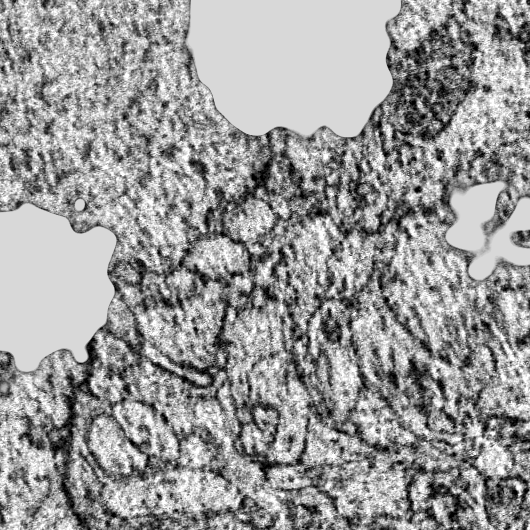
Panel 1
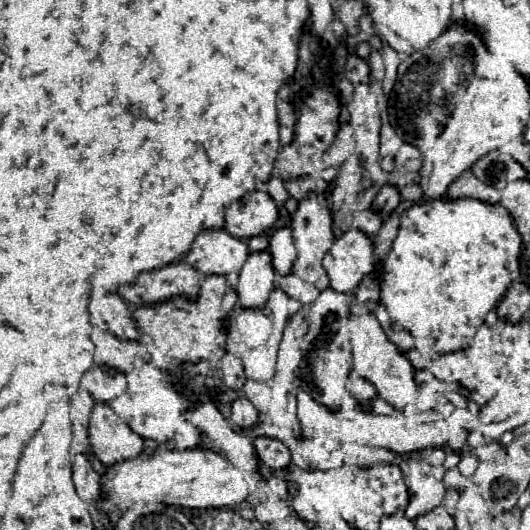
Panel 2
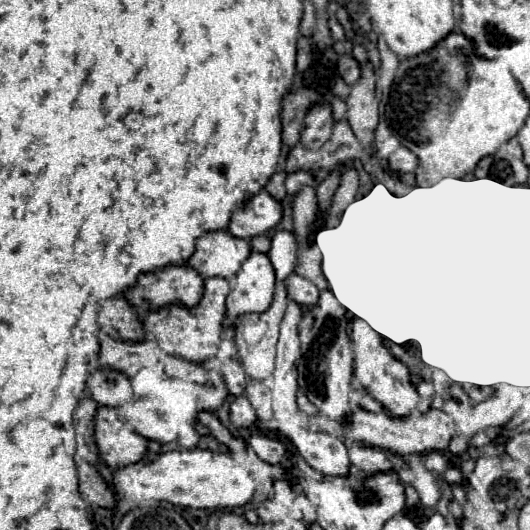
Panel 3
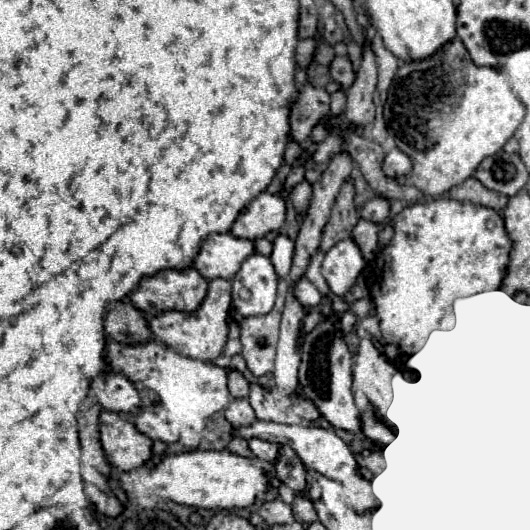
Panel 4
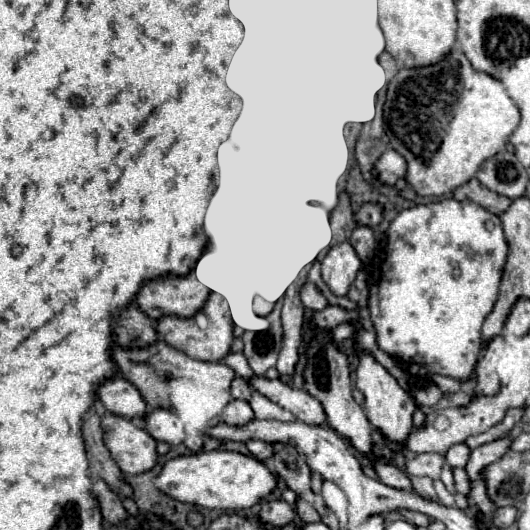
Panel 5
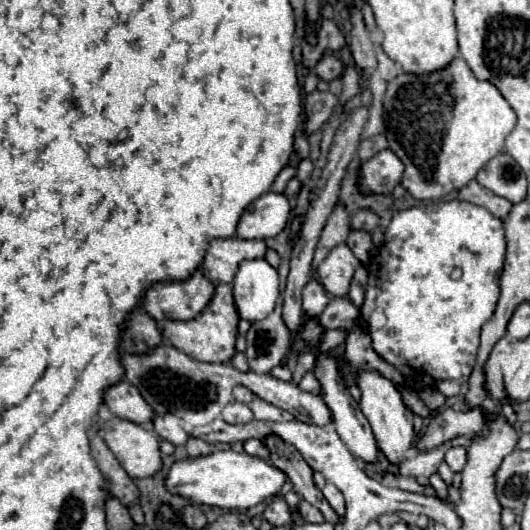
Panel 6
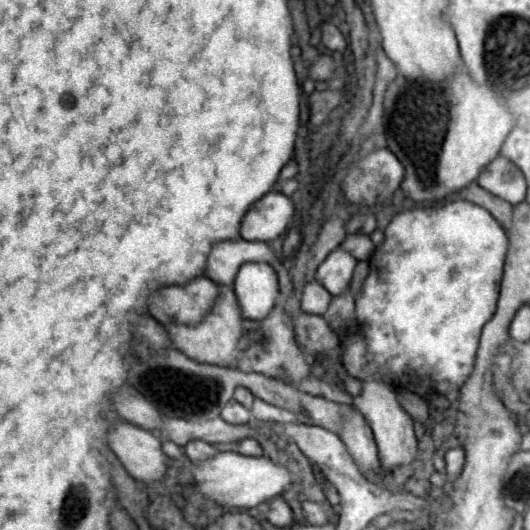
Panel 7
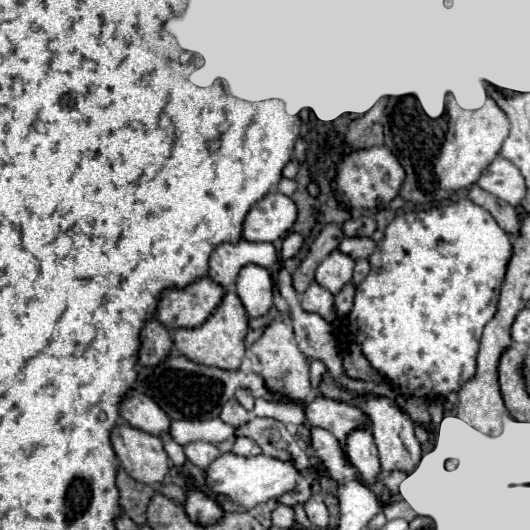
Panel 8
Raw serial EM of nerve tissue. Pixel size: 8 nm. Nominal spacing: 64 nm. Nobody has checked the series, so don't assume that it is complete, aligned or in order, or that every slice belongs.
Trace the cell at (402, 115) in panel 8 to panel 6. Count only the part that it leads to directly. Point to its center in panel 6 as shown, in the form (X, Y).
(445, 125)

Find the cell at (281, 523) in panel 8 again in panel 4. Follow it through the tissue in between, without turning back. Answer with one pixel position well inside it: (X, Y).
(273, 513)

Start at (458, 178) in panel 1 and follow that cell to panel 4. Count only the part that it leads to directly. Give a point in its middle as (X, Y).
(471, 190)

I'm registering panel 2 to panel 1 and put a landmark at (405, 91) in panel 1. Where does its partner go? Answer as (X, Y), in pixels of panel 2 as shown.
(405, 91)

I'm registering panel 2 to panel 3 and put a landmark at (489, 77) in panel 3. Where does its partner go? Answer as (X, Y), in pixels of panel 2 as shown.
(489, 77)

